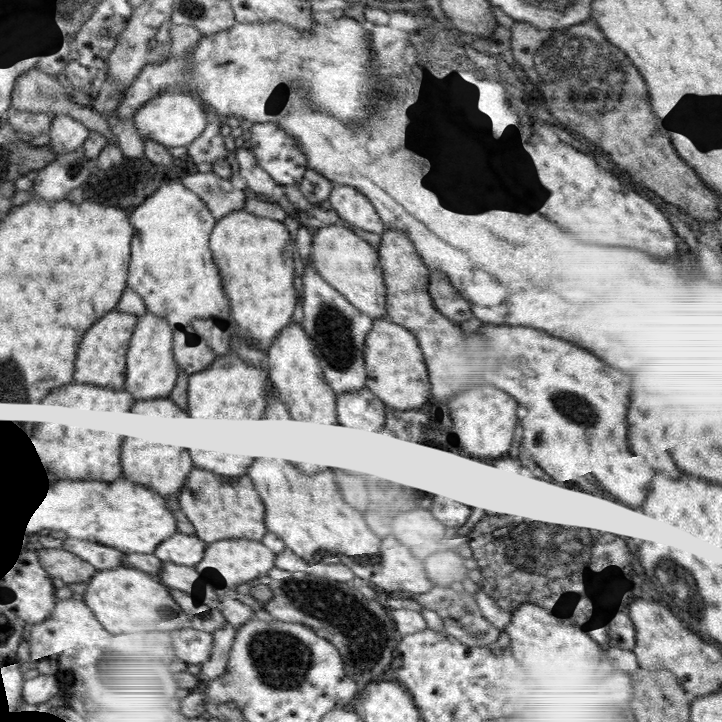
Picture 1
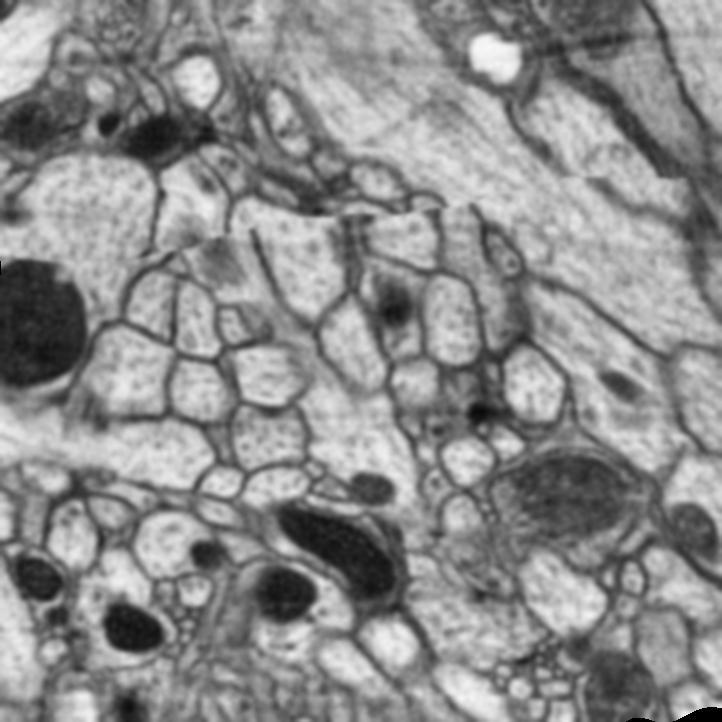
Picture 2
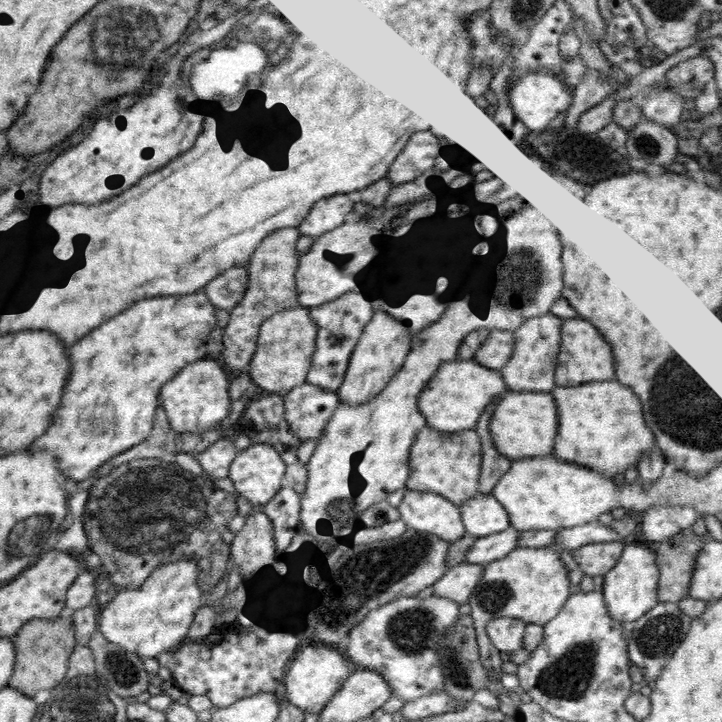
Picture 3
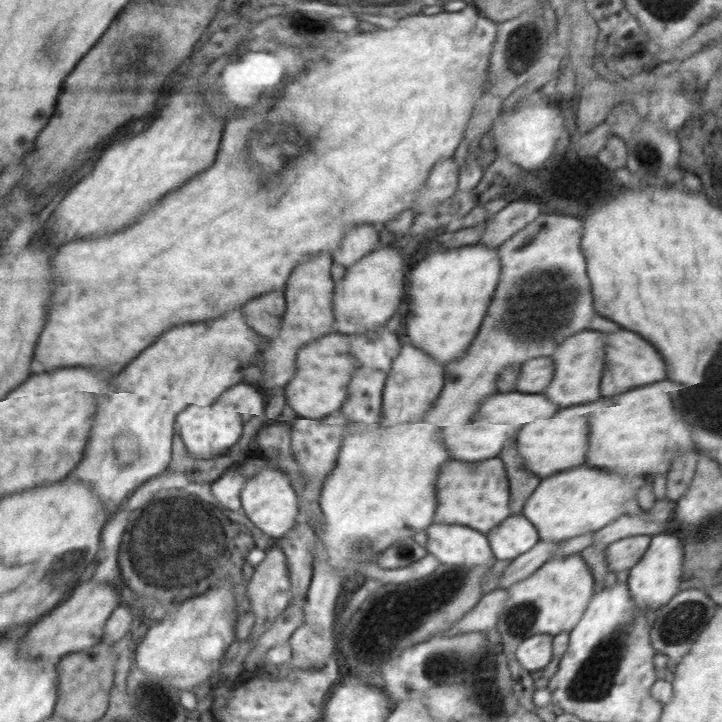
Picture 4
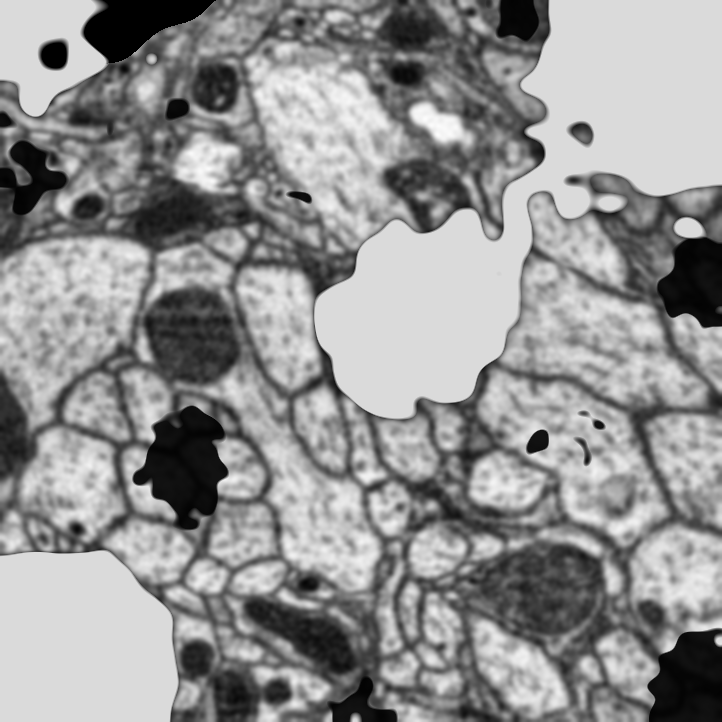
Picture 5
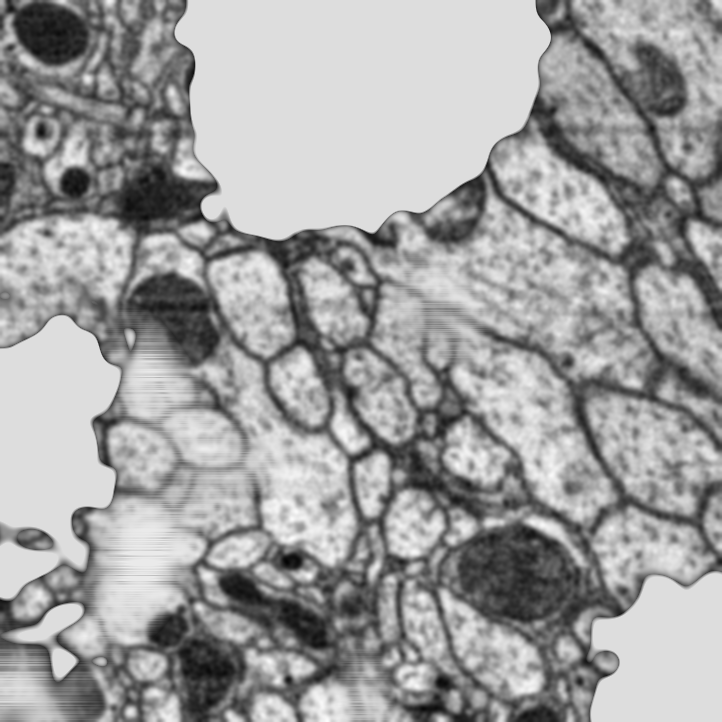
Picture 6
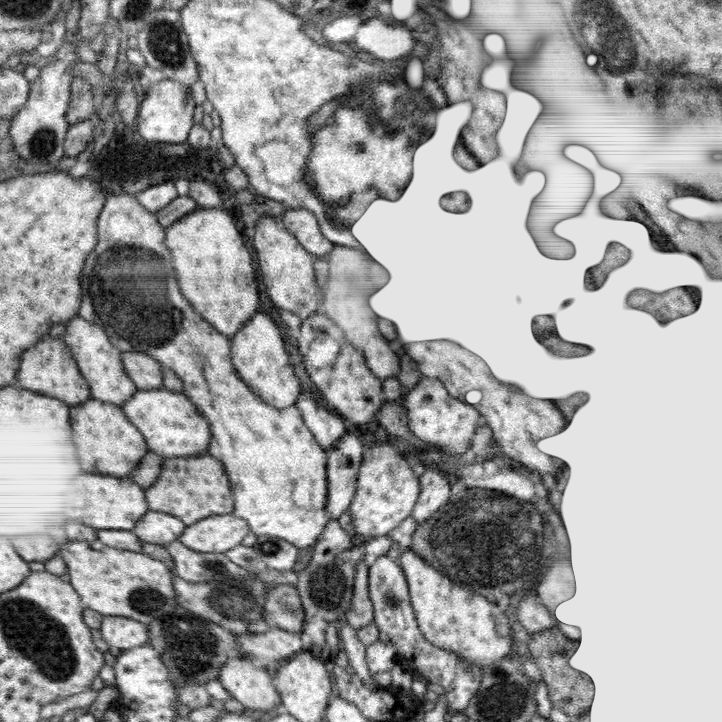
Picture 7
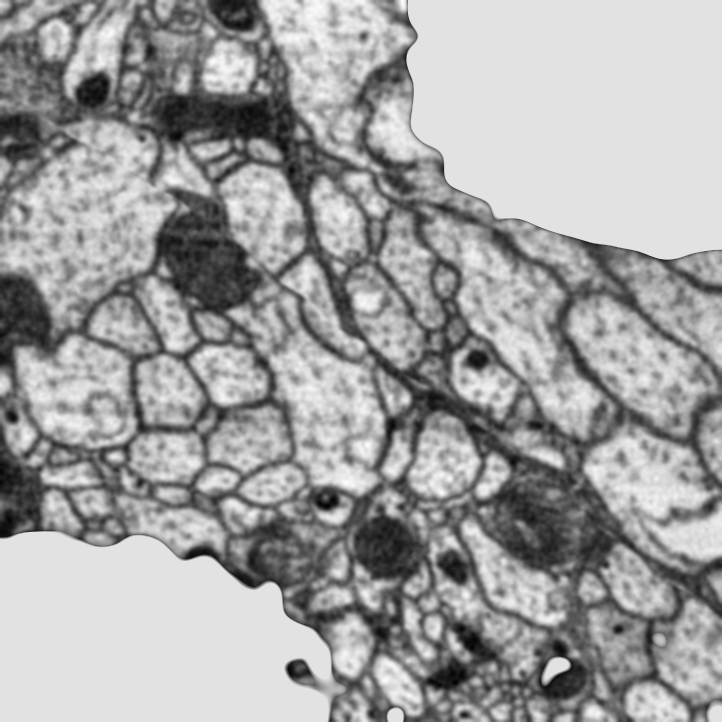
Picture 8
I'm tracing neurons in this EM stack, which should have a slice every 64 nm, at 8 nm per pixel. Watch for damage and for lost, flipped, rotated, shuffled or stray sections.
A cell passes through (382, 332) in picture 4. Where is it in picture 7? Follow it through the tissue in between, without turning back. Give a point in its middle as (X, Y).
(327, 429)

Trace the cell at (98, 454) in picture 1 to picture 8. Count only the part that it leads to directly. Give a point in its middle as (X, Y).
(81, 394)

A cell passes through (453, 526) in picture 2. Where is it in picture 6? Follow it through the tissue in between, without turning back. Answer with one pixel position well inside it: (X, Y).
(422, 625)

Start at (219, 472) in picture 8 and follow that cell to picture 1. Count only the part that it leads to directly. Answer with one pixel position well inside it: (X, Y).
(186, 550)

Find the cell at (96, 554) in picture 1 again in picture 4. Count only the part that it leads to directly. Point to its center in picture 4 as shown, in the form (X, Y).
(619, 527)

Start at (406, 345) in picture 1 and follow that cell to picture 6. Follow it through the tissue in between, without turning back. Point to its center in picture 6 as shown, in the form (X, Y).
(381, 396)

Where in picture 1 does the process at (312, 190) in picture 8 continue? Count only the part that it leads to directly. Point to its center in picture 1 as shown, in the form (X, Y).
(353, 267)

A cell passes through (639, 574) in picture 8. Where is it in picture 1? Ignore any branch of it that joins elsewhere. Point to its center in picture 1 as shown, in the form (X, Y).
(662, 642)

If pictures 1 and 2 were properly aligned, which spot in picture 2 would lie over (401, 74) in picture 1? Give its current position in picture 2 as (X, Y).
(420, 40)

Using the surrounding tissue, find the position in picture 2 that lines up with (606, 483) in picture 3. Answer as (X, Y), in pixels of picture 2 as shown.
(111, 435)

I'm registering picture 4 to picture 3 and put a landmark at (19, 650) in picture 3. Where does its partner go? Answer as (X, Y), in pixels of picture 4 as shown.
(58, 686)

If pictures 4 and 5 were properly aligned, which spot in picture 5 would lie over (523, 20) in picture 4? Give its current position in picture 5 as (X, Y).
(214, 58)

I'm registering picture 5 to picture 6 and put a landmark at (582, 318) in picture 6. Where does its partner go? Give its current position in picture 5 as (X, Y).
(610, 344)

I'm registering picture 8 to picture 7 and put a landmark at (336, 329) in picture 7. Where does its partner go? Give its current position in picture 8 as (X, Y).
(389, 280)

